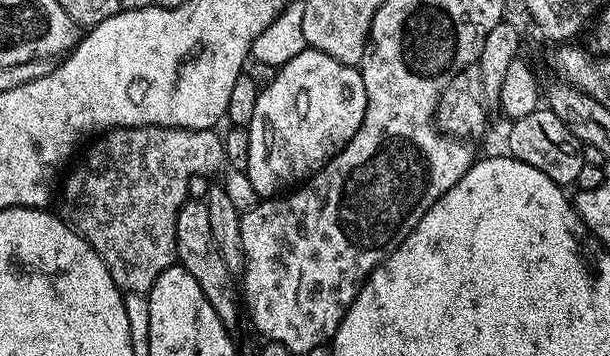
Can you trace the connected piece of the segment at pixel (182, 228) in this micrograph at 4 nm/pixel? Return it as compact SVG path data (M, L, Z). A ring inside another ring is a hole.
M185 200L176 210L176 261L181 269L190 271L194 279L198 279L198 287L202 287L202 295L210 299L210 307L229 327L242 317L242 305L238 300L238 285L234 275L229 272L222 259L218 247L214 243L214 231L210 231L210 211L207 200ZM237 301L237 302L236 302Z

